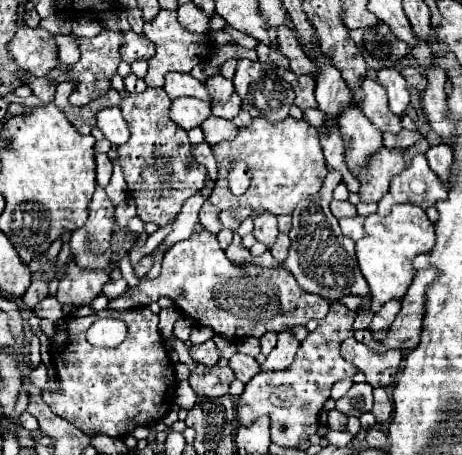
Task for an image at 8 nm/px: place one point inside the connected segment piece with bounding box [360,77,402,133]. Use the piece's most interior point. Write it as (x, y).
(375, 106)

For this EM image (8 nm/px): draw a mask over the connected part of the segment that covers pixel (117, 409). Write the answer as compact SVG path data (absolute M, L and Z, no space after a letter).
M138 307L130 309L124 313L116 313L116 319L122 319L128 327L128 335L122 345L116 349L98 349L92 347L86 341L86 331L88 327L100 319L100 317L112 317L114 311L100 311L90 317L64 317L56 323L56 335L52 339L52 357L54 357L54 367L60 383L60 393L48 393L44 391L44 401L50 405L50 409L66 419L68 423L76 425L84 433L106 433L110 437L128 437L136 427L140 425L152 425L160 419L166 417L174 403L174 391L176 391L176 373L174 373L174 363L170 361L166 343L158 331L158 315L152 313L148 307Z

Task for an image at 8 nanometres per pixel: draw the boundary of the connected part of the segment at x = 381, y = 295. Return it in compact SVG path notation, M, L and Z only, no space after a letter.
M396 205L390 215L370 215L366 219L368 235L356 243L356 257L360 269L370 285L370 309L378 313L390 299L402 299L412 283L412 261L420 253L428 253L434 247L434 223L426 211L418 205Z

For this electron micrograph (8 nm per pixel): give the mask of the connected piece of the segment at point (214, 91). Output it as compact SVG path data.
M214 75L206 81L206 87L210 91L212 101L228 101L234 93L234 83L230 79L224 79L222 75Z

